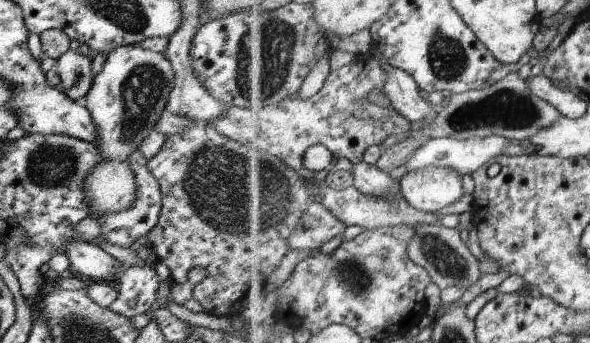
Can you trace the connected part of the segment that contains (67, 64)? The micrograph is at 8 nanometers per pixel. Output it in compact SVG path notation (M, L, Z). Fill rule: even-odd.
M68 50L54 65L53 70L59 77L60 91L74 102L81 102L92 83L91 58L91 54L84 50Z

